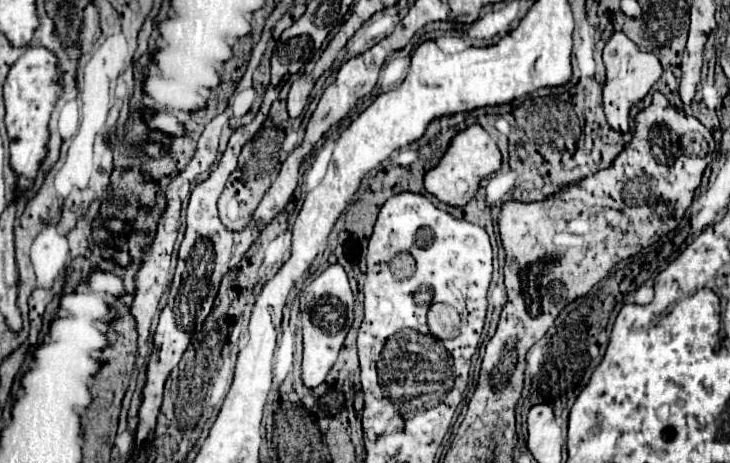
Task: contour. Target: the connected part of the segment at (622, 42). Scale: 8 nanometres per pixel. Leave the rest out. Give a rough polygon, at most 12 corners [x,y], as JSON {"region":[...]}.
{"region":[[624,32],[604,46],[604,112],[628,130],[628,110],[662,76],[656,54]]}

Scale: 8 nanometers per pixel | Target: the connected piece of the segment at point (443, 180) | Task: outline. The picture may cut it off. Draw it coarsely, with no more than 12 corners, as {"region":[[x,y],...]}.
{"region":[[472,124],[424,172],[440,202],[464,206],[500,168],[494,138]]}

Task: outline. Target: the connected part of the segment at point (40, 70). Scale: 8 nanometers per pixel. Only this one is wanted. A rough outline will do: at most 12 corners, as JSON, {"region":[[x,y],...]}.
{"region":[[30,48],[4,84],[10,164],[30,188],[62,88]]}

